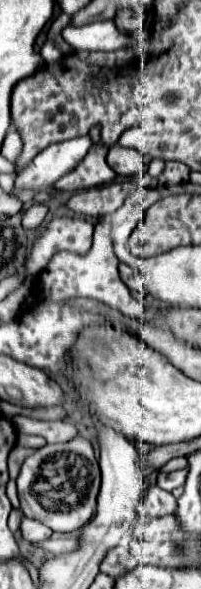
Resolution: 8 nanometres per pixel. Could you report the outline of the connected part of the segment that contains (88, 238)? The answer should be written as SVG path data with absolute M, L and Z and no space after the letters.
M54 218L48 224L48 228L38 234L38 240L34 244L34 250L32 250L30 258L26 260L28 274L40 274L56 252L66 250L66 252L86 254L86 250L90 250L90 246L92 246L92 228L94 226L88 220L84 220L84 218Z

